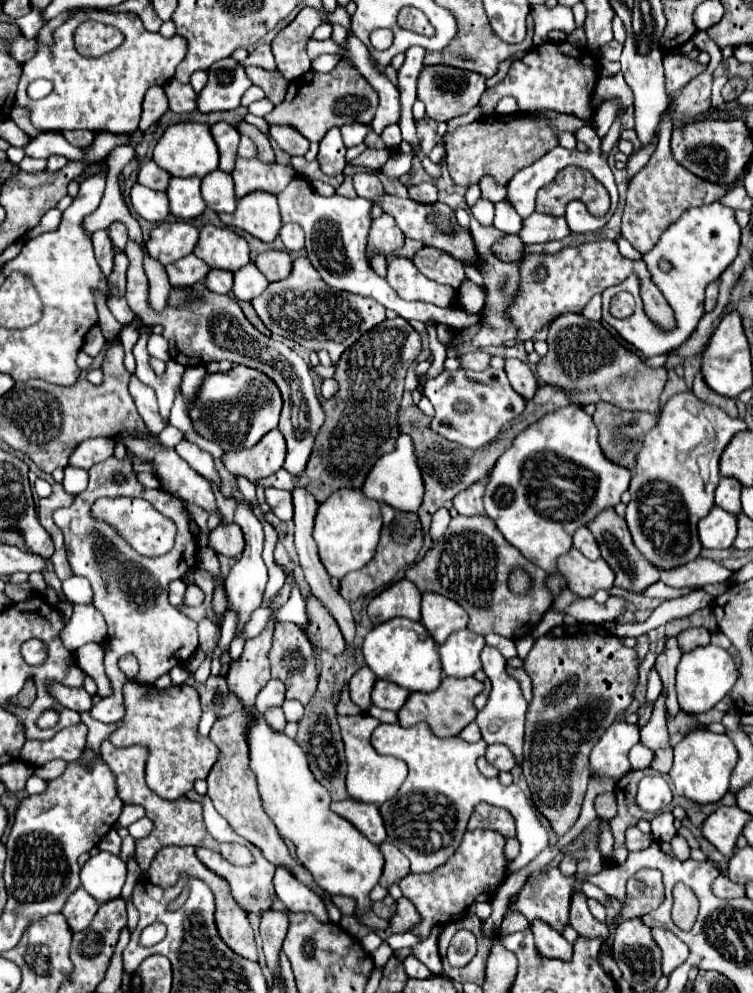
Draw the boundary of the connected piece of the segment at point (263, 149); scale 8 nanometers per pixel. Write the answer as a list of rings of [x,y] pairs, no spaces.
[[[239,122],[237,130],[247,134],[255,142],[255,146],[257,146],[257,160],[259,162],[265,162],[265,164],[273,164],[275,162],[275,154],[273,154],[273,148],[271,148],[267,136],[261,136],[261,132],[257,128],[253,128],[251,124],[247,124],[247,122]]]

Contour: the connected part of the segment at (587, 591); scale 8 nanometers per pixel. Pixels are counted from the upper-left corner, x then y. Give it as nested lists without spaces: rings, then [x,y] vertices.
[[[577,548],[559,558],[559,568],[569,580],[571,592],[579,598],[593,598],[597,590],[609,592],[613,588],[613,570],[605,560],[587,560]]]

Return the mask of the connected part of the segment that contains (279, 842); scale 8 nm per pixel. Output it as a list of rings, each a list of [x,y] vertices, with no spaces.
[[[237,710],[229,716],[217,718],[209,738],[215,742],[215,746],[219,748],[219,758],[215,762],[215,766],[211,768],[209,776],[207,776],[207,784],[209,784],[209,798],[215,806],[215,810],[231,824],[231,828],[247,838],[249,842],[253,842],[257,848],[261,848],[263,856],[273,862],[275,866],[283,864],[287,866],[291,872],[295,872],[295,876],[307,884],[313,892],[321,892],[321,888],[317,888],[317,884],[313,882],[313,876],[307,872],[307,868],[303,868],[297,860],[293,860],[287,852],[287,846],[283,842],[283,838],[277,834],[275,824],[267,818],[267,814],[263,812],[261,806],[261,796],[257,792],[257,782],[253,772],[249,770],[249,758],[247,758],[247,748],[245,748],[245,724],[247,724],[247,714],[243,710]]]

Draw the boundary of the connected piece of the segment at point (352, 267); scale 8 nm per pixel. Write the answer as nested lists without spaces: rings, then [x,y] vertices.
[[[299,176],[289,182],[289,188],[285,188],[281,194],[277,194],[277,200],[279,200],[281,218],[303,226],[305,236],[307,236],[307,242],[305,242],[307,258],[311,260],[313,268],[321,274],[321,278],[327,286],[345,290],[351,294],[359,294],[359,296],[369,296],[369,298],[377,300],[379,304],[383,304],[387,310],[397,312],[407,321],[416,319],[425,322],[425,320],[433,318],[441,324],[451,326],[453,330],[463,330],[463,328],[475,326],[479,322],[479,316],[465,314],[457,306],[437,308],[437,306],[423,301],[401,300],[393,292],[393,288],[389,288],[389,284],[373,272],[373,268],[365,260],[365,244],[367,244],[367,232],[369,232],[369,224],[371,224],[369,212],[373,206],[369,200],[365,200],[365,198],[347,200],[337,194],[333,194],[331,198],[323,198],[313,192],[311,184],[305,178],[299,178]]]

